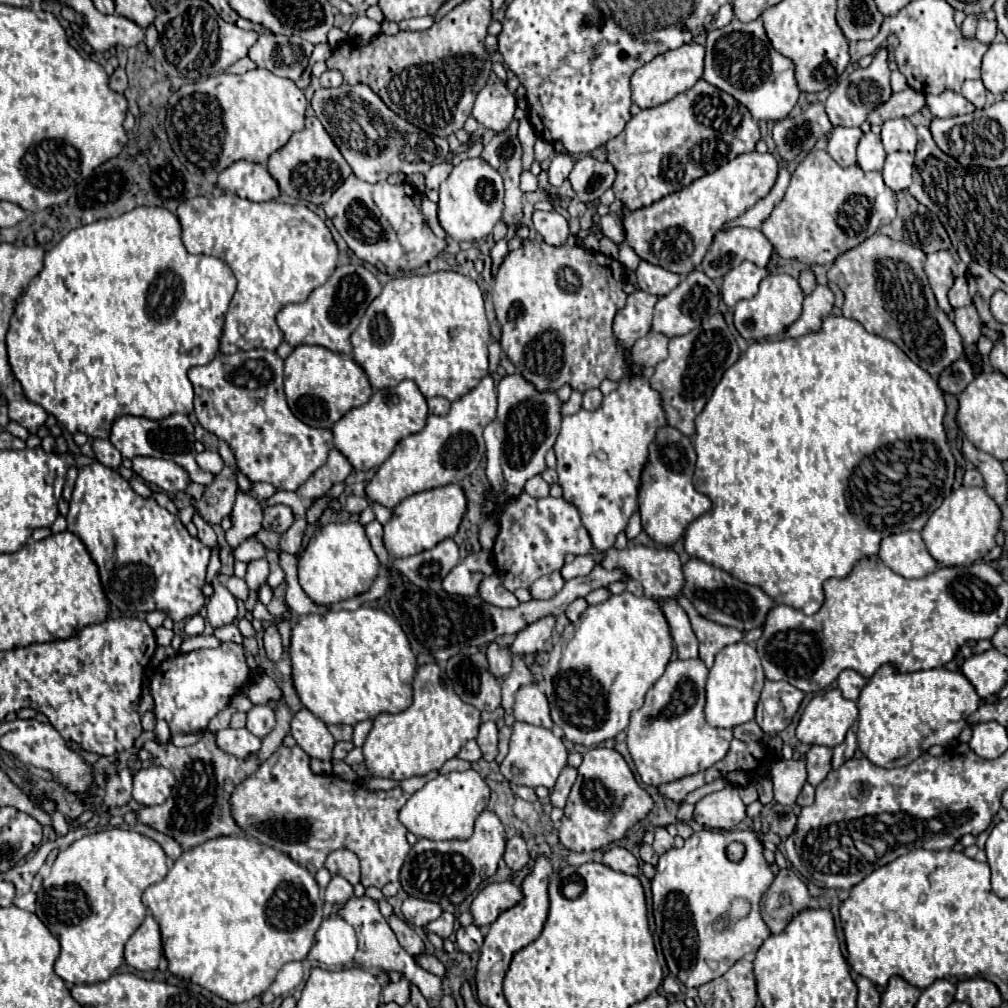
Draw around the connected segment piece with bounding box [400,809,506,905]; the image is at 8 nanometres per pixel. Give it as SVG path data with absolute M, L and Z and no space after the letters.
M484 809L476 819L474 835L470 839L446 843L418 839L400 871L402 889L416 899L426 899L434 903L450 901L452 905L460 905L466 897L476 895L478 887L496 873L498 863L504 857L504 849L506 829L494 811Z

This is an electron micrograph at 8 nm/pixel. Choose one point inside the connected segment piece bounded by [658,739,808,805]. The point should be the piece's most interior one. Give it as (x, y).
(746, 762)

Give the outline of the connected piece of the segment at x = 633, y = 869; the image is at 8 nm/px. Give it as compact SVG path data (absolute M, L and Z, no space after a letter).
M612 847L604 853L602 863L608 865L614 871L626 873L626 875L636 875L638 873L638 859L624 847Z

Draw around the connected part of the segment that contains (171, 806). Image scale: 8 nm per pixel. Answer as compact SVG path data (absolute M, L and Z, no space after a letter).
M206 731L198 743L190 747L174 747L172 743L155 745L148 741L144 747L152 755L156 755L156 765L162 765L170 769L176 777L176 785L172 789L170 799L166 799L162 805L154 807L140 807L136 811L136 817L140 823L146 823L170 837L174 837L182 849L192 849L194 845L200 845L208 839L220 837L220 835L234 835L240 833L240 827L234 823L230 813L230 793L234 787L250 777L258 769L258 757L248 755L244 759L238 759L230 753L224 753L216 745L216 733Z

